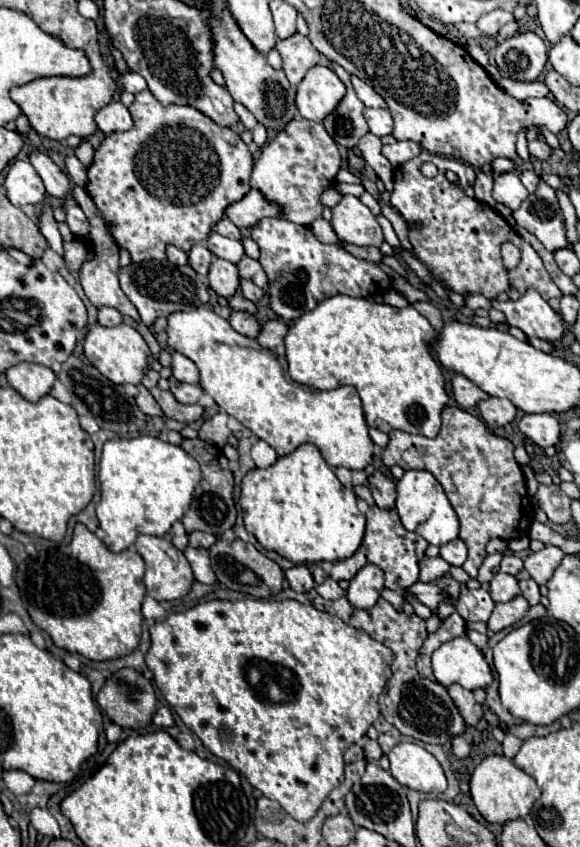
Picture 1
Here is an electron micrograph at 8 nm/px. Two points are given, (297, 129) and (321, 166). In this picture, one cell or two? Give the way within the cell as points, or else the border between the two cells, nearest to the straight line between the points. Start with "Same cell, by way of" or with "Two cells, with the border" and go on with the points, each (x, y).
Same cell, by way of (314, 149)

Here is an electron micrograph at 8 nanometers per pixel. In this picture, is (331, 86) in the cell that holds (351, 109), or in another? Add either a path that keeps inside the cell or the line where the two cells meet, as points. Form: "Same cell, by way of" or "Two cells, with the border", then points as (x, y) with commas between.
Two cells, with the border (322, 122), (327, 115), (330, 115), (337, 108), (337, 105), (339, 105), (346, 93), (346, 85), (337, 77), (335, 71), (328, 64)

